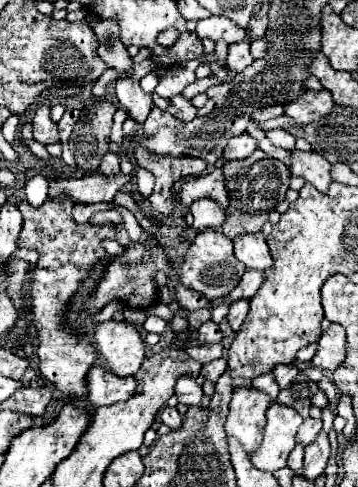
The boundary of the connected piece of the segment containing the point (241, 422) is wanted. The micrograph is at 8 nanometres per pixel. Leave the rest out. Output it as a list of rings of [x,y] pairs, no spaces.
[[[234,389],[230,413],[226,419],[226,435],[238,439],[248,455],[252,455],[252,451],[256,451],[260,443],[268,407],[268,395],[256,389]]]

